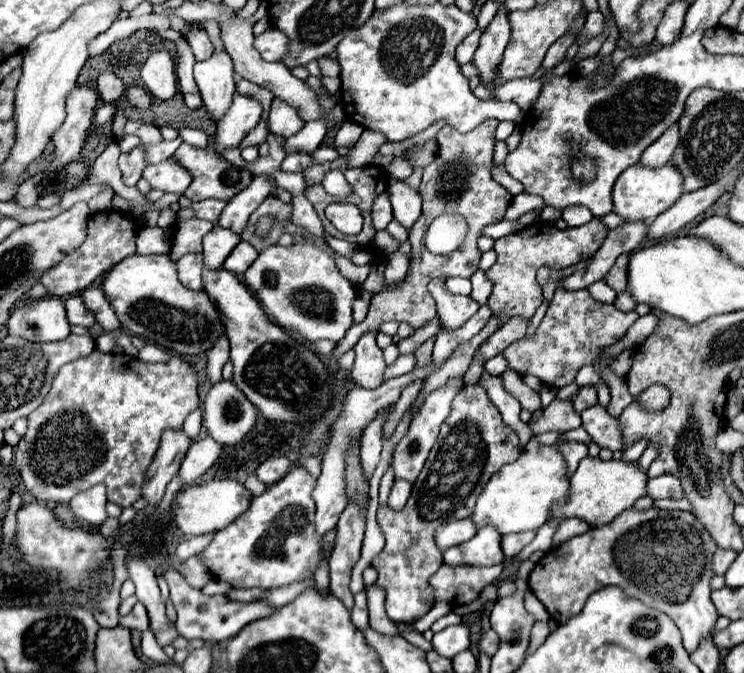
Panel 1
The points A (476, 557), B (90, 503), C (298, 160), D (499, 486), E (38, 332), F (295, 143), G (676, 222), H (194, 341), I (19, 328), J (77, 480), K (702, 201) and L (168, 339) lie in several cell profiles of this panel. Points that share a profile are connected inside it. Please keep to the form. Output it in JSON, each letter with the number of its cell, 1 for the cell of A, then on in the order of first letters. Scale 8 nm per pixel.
{"A":1,"B":2,"C":3,"D":4,"E":5,"F":6,"G":7,"H":8,"I":5,"J":9,"K":7,"L":8}

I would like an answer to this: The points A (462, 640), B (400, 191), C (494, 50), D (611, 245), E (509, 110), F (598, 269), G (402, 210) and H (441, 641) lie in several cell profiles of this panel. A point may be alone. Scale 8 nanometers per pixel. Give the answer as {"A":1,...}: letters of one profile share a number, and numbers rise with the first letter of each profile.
{"A":1,"B":2,"C":3,"D":4,"E":5,"F":4,"G":2,"H":1}

